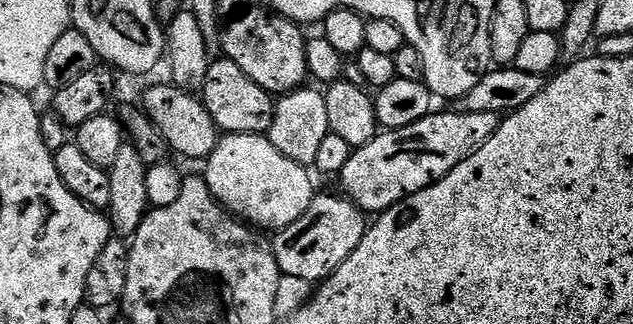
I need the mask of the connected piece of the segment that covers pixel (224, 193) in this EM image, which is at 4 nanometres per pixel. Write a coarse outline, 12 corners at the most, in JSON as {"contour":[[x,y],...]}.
{"contour":[[223,135],[204,168],[223,208],[272,232],[316,195],[265,135]]}

